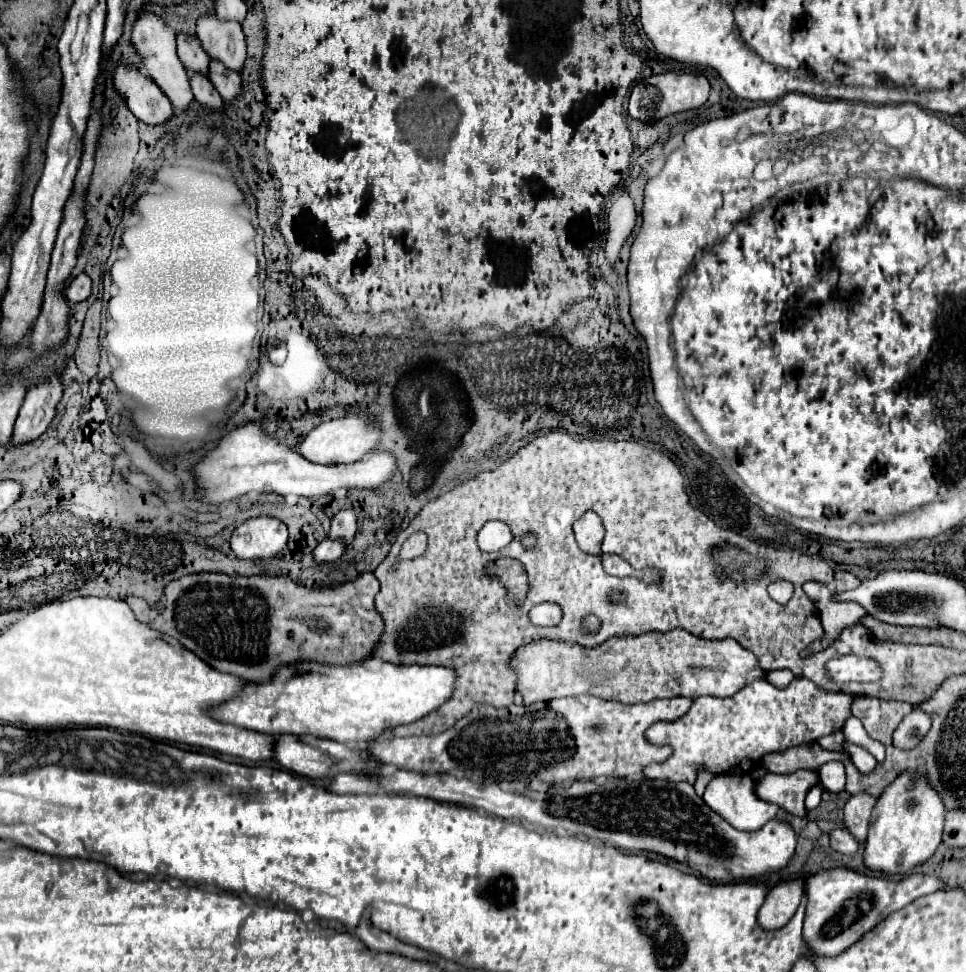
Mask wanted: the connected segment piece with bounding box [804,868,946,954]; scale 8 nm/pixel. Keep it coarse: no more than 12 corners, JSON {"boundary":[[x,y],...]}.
{"boundary":[[830,868],[806,882],[804,940],[844,952],[938,876]]}

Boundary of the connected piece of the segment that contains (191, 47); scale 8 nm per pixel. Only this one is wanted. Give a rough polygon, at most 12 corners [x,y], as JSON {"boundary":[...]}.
{"boundary":[[178,34],[178,56],[188,70],[206,74],[210,56],[202,42]]}

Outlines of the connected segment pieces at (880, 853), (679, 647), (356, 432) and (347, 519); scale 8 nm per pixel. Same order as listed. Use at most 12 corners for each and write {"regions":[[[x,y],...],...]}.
{"regions":[[[902,772],[876,800],[864,864],[910,874],[942,842],[944,802]],[[680,628],[516,652],[524,704],[732,696],[736,640]],[[364,416],[316,426],[300,444],[314,464],[352,464],[380,440]],[[352,508],[332,518],[330,538],[354,540],[358,518]]]}

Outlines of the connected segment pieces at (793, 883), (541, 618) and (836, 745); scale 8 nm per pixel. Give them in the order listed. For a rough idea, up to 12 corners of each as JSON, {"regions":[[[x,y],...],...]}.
{"regions":[[[802,878],[776,884],[760,908],[766,930],[794,916],[804,892]],[[538,604],[528,612],[536,626],[556,626],[562,618],[558,604]],[[842,732],[818,740],[824,750],[842,750]]]}

